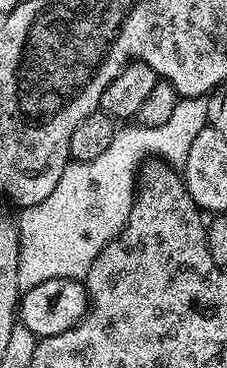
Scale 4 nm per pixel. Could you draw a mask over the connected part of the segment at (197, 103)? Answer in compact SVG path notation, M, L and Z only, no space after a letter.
M179 97L172 116L160 128L126 124L118 128L115 138L94 160L71 160L60 176L60 184L52 188L52 196L32 204L17 215L18 288L25 292L44 280L53 278L85 279L92 260L118 237L130 215L136 193L140 167L153 156L171 167L181 167L188 160L188 148L208 125L208 104L205 97Z

